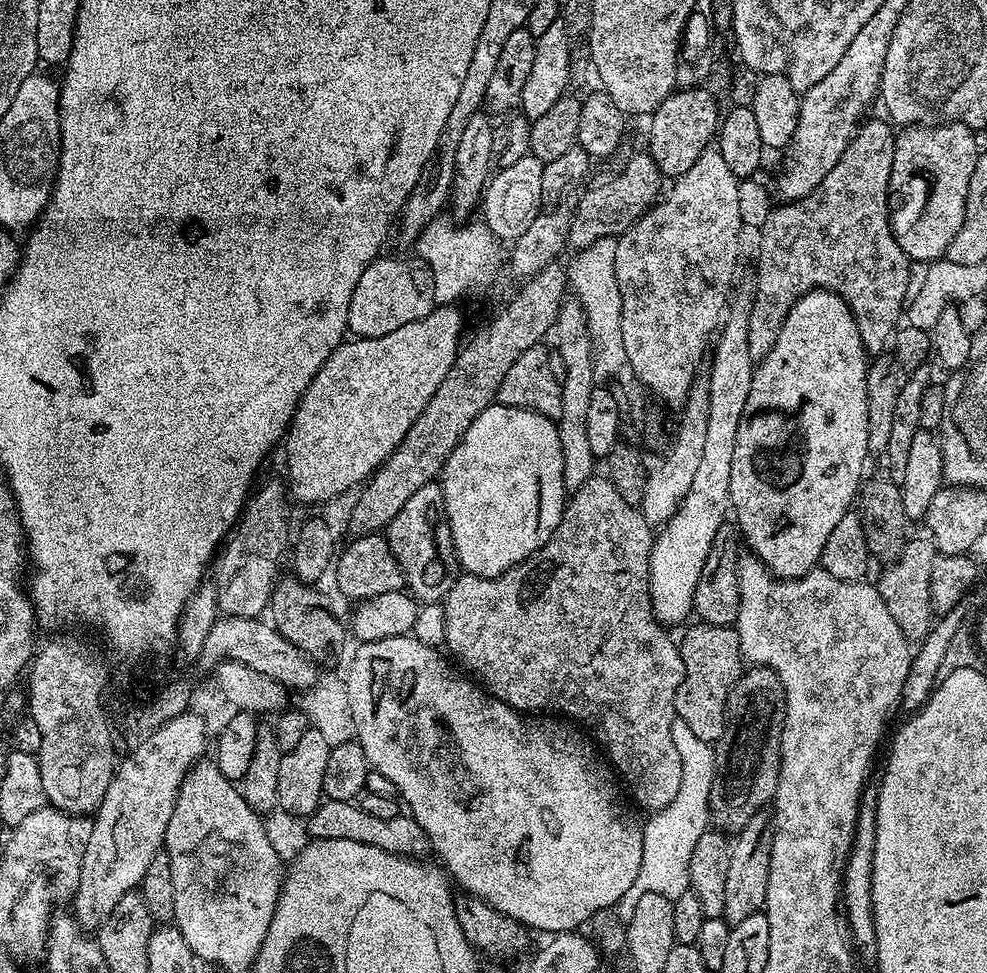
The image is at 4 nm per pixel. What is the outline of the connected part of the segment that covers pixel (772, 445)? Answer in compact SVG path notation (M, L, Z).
M815 288L808 292L786 314L786 322L782 322L782 330L766 358L755 365L750 382L750 398L746 398L746 410L742 420L738 422L738 436L734 438L734 463L730 465L730 508L738 525L739 535L749 544L751 555L756 556L772 571L772 575L780 580L797 580L813 571L820 563L822 546L826 546L826 538L842 522L842 518L853 507L857 499L862 481L865 479L864 459L870 456L868 451L868 419L866 418L866 374L870 360L862 338L858 334L858 326L854 314L846 300L836 292L828 292L825 288Z

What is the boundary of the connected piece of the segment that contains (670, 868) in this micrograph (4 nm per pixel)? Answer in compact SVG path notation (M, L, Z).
M676 720L670 730L674 737L674 746L678 746L678 758L682 758L682 786L678 786L678 794L674 802L663 808L661 812L649 815L644 824L644 853L642 854L642 870L638 870L638 878L634 878L634 886L626 890L620 899L618 911L621 917L627 918L638 906L638 898L642 894L662 894L667 900L676 900L690 888L690 854L694 854L694 845L704 832L709 831L708 799L716 773L716 753L713 745L702 742L686 726L686 722Z

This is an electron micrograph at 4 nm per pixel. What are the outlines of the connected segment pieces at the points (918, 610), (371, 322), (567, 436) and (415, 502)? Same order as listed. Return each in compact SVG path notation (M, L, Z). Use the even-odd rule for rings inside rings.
M931 538L923 539L909 539L904 553L885 567L888 569L881 574L878 581L880 593L886 602L886 610L890 610L894 622L898 622L898 630L902 630L902 634L910 642L921 642L926 639L934 625L930 582L938 553L936 544Z
M381 254L366 266L362 278L358 278L358 286L354 286L354 298L350 298L348 311L348 332L356 338L382 338L382 334L390 334L406 326L406 322L426 318L433 307L425 289L423 292L416 285L411 270L402 261Z
M568 298L560 306L560 312L554 327L554 337L560 345L558 351L566 368L566 376L560 381L562 390L562 414L556 421L558 438L562 441L562 476L564 487L574 493L597 471L598 457L590 450L590 441L586 435L586 413L590 403L590 394L598 387L598 373L592 351L592 335L588 329L588 319L579 300Z
M436 482L422 486L422 490L413 494L410 502L406 502L406 506L402 506L388 523L386 535L404 575L407 591L420 602L443 601L462 572L454 550L454 538L450 534L443 487Z

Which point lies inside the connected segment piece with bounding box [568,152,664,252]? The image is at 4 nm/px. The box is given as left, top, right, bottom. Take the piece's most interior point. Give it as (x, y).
(606, 210)

